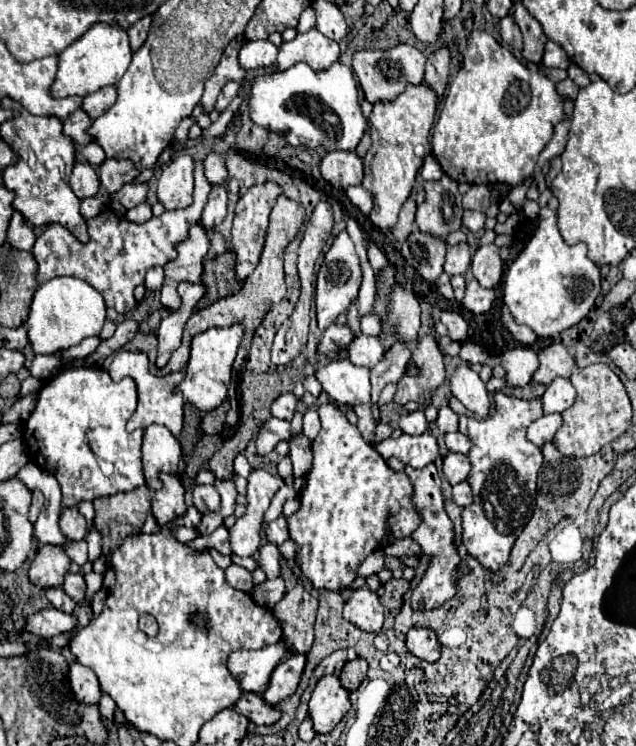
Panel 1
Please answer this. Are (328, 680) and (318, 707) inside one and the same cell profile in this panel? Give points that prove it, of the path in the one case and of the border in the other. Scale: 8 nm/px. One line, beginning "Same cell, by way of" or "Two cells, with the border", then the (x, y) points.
Same cell, by way of (317, 705)

